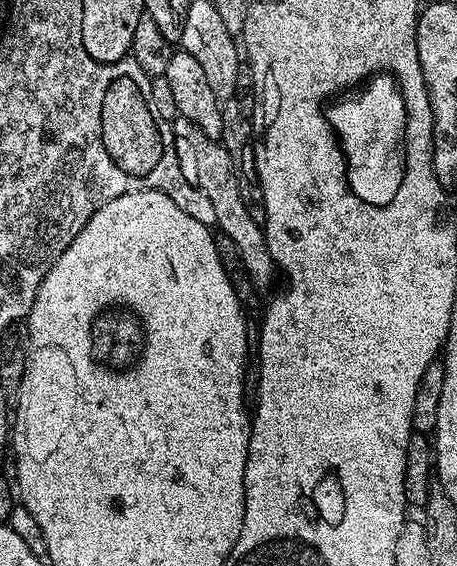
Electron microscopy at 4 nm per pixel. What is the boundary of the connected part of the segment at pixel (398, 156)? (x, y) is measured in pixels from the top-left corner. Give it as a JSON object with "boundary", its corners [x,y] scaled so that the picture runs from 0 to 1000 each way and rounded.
{"boundary":[[[847,131],[821,133],[799,147],[788,157],[781,157],[775,166],[783,173],[779,180],[761,180],[755,173],[742,175],[731,189],[720,189],[713,205],[722,210],[724,226],[731,228],[731,240],[740,247],[742,258],[748,261],[748,274],[757,277],[757,318],[766,330],[766,337],[786,350],[790,357],[803,357],[816,364],[829,366],[851,357],[862,355],[867,339],[880,330],[880,302],[884,299],[884,260],[888,256],[888,186],[880,175],[880,164],[873,159],[873,150],[862,138]]]}

